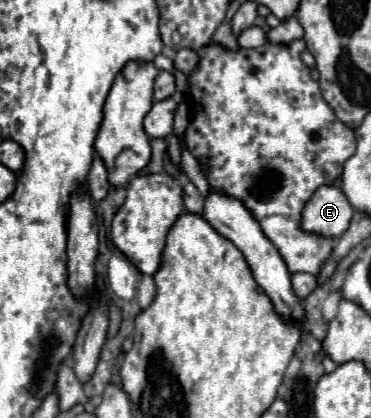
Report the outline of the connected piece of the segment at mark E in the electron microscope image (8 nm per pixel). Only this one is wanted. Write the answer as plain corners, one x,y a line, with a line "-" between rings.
322,185
306,203
302,229
326,237
340,237
354,215
354,207
338,185

